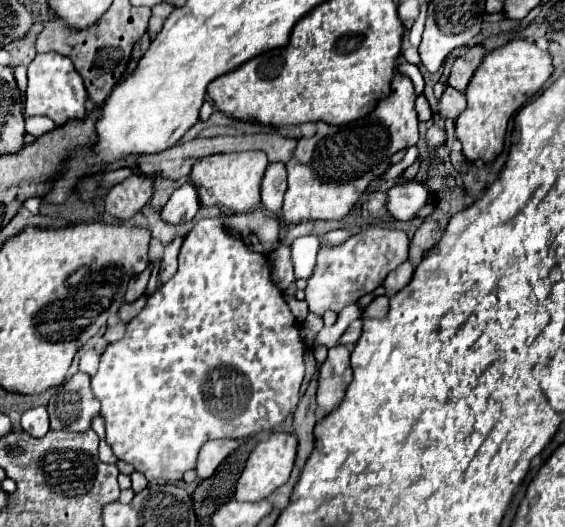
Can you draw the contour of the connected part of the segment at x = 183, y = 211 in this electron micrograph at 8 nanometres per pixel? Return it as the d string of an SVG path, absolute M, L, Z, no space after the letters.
M187 181L171 195L171 199L161 211L161 217L167 223L185 223L185 221L193 221L197 211L199 211L199 197L195 187Z

